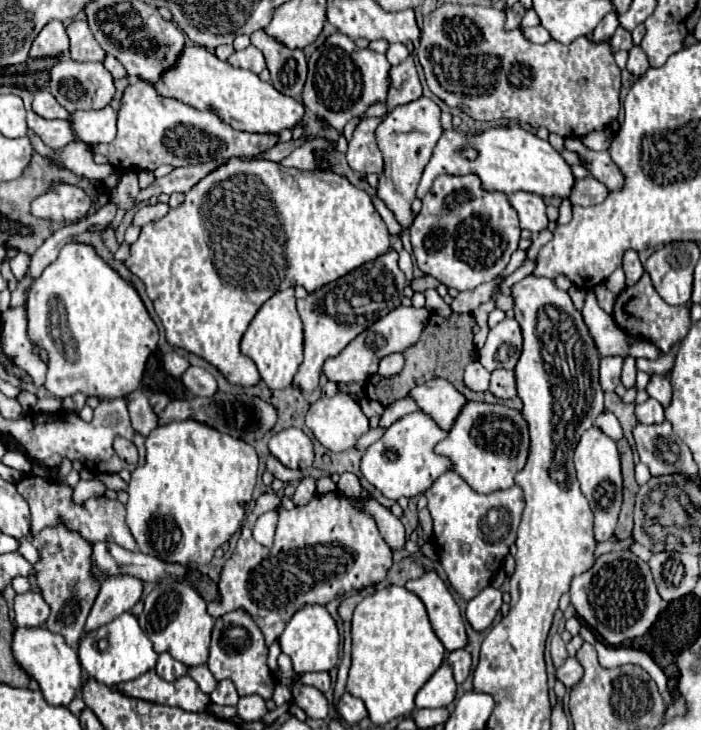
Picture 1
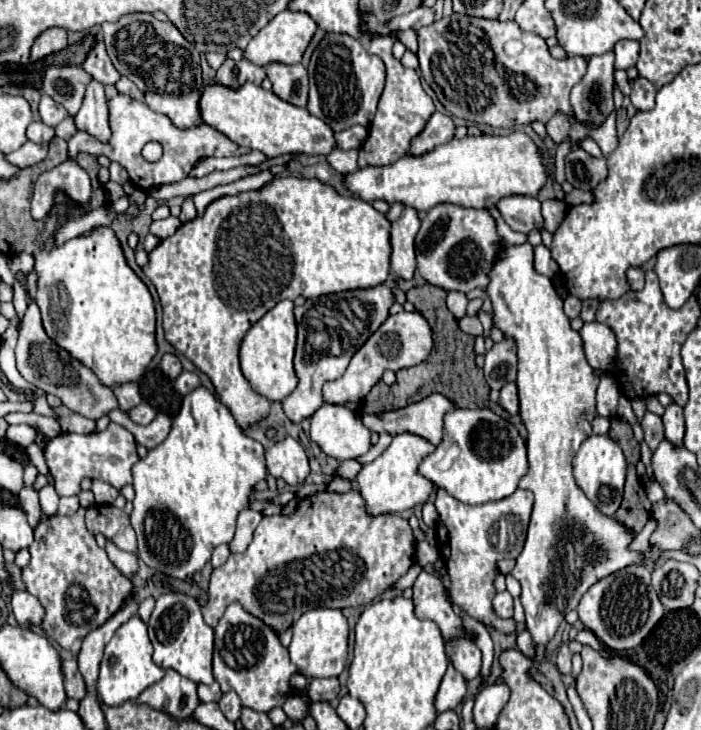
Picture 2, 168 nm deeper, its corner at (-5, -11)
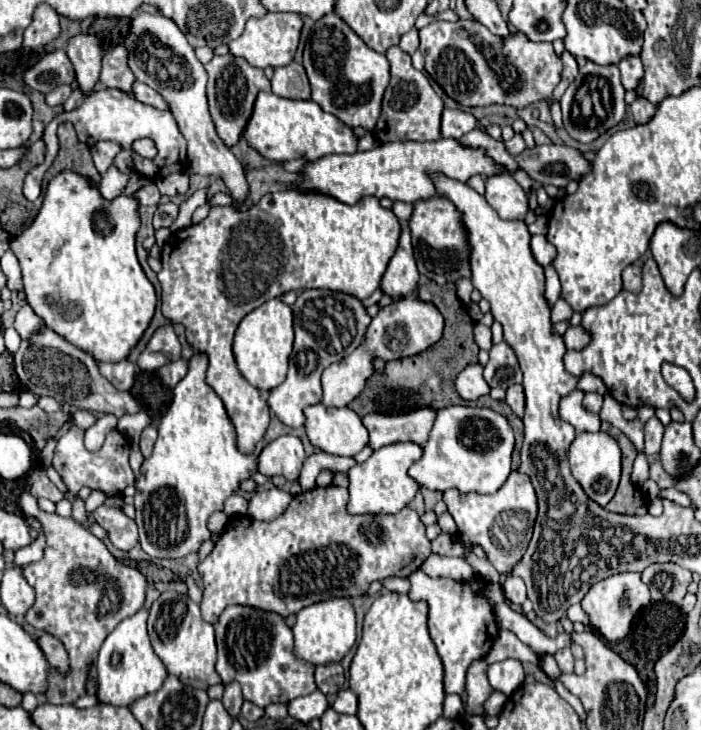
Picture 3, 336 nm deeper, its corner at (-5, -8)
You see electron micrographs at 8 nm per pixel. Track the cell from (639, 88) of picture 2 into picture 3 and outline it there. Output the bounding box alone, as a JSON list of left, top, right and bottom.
[630,98,656,124]

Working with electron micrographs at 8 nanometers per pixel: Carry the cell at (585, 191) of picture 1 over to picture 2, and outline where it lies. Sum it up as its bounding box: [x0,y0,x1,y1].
[566,189,594,205]

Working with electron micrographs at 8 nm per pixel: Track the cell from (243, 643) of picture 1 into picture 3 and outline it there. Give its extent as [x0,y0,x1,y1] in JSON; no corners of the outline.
[214,606,316,708]

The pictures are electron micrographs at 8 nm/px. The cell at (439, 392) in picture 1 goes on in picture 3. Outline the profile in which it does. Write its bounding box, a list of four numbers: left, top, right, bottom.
[362,408,436,450]

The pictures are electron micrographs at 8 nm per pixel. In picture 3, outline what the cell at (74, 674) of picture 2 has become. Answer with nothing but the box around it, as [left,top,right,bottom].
[36,634,68,672]

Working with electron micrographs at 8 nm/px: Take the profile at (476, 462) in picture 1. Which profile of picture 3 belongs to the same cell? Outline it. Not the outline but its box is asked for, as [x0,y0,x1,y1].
[408,406,514,494]

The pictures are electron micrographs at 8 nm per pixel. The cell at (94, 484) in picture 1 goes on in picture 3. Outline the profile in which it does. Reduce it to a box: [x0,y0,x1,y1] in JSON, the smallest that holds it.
[20,492,148,704]

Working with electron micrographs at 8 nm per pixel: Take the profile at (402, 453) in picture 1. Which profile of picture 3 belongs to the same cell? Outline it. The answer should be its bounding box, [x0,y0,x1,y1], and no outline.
[346,442,422,516]

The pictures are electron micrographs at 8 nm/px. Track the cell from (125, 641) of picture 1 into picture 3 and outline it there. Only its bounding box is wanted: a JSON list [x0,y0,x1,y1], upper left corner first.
[96,608,168,706]

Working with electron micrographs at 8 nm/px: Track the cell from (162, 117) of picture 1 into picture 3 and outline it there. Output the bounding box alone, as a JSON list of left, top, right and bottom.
[24,88,188,200]

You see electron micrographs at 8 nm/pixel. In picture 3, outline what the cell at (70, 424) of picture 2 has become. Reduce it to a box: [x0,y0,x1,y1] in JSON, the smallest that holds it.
[84,414,118,452]

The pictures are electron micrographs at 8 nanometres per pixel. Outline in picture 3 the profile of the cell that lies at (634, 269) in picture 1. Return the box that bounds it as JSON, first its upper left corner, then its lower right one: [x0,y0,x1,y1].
[622,264,642,292]

